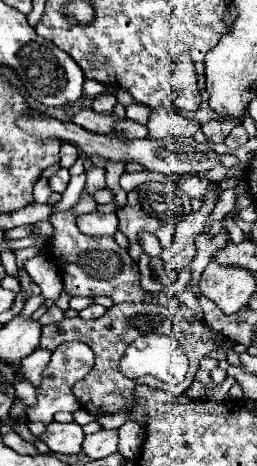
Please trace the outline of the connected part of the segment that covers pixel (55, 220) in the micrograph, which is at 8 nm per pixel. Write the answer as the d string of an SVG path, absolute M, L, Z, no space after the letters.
M84 193L80 195L80 201L68 211L58 211L50 217L50 223L56 229L56 235L52 237L52 247L50 247L50 255L54 257L56 265L62 271L62 279L64 279L64 289L74 297L74 295L106 295L110 297L114 303L140 303L146 297L146 291L140 285L140 271L138 271L138 263L128 255L128 251L124 247L120 247L114 237L88 237L84 235L78 225L76 219L80 213L92 213L96 211L96 203L92 199L92 195Z

